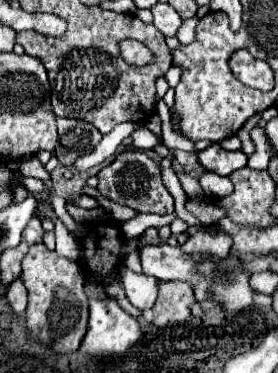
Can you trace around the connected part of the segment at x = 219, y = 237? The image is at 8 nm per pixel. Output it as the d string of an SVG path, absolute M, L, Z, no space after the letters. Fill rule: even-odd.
M211 225L211 227L203 227L201 231L197 231L193 237L189 237L189 241L181 247L185 253L193 253L193 251L205 251L209 255L215 255L217 259L223 259L229 249L231 249L231 235L223 233L219 227Z

